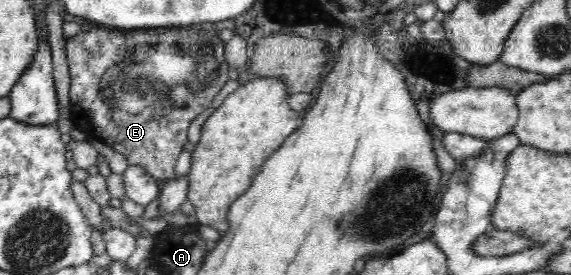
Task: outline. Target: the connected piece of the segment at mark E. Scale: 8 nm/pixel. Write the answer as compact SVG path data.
M194 23L180 29L116 27L99 25L65 38L71 77L70 119L76 128L124 155L128 165L144 166L159 181L166 181L174 175L174 165L188 141L186 133L192 120L210 107L216 94L222 93L226 81L236 77L235 68L226 63L227 42L220 41L220 31L212 29L214 25Z

